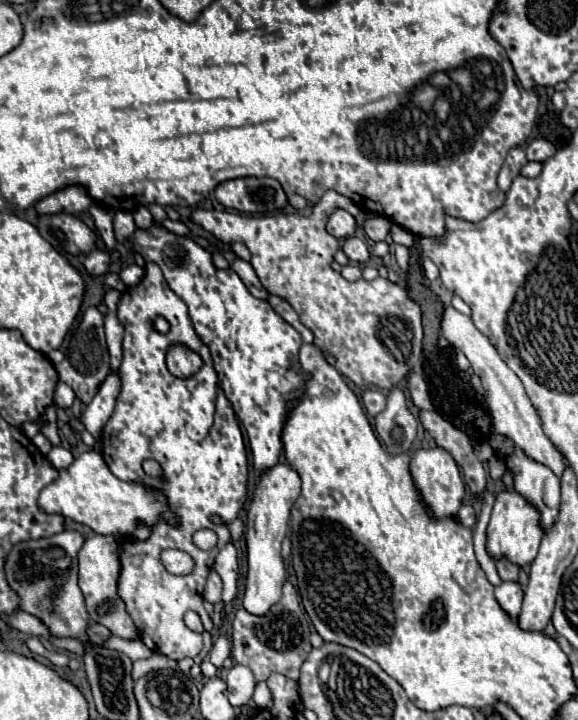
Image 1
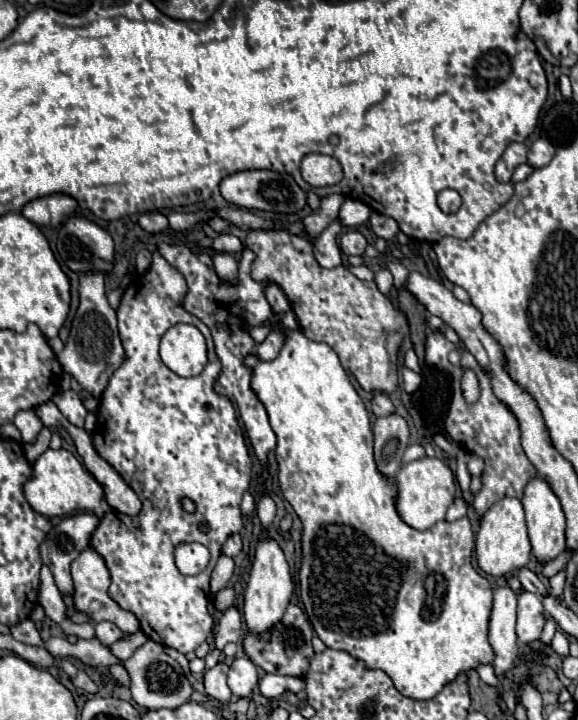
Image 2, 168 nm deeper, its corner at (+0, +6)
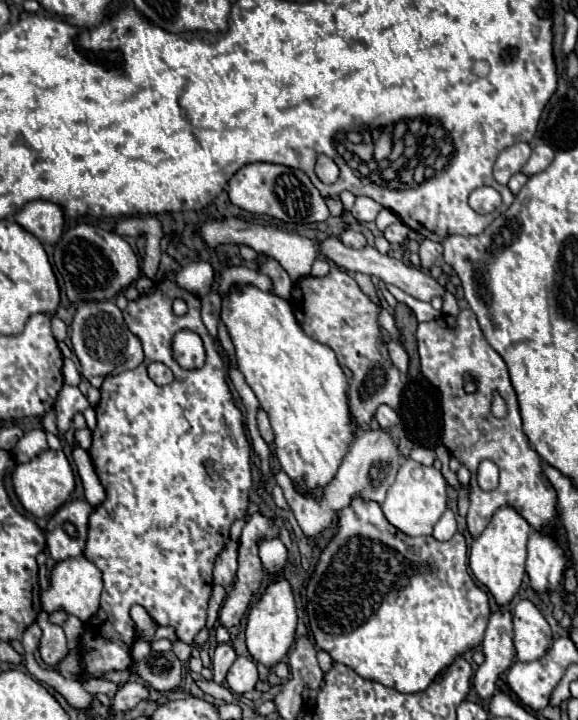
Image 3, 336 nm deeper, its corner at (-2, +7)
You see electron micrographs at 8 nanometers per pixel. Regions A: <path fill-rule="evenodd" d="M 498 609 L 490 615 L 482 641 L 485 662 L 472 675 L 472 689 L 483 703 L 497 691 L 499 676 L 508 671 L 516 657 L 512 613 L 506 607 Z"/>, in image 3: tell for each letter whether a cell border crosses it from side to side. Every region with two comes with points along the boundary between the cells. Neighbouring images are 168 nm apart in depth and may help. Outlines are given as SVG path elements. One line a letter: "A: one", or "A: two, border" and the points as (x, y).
A: one

